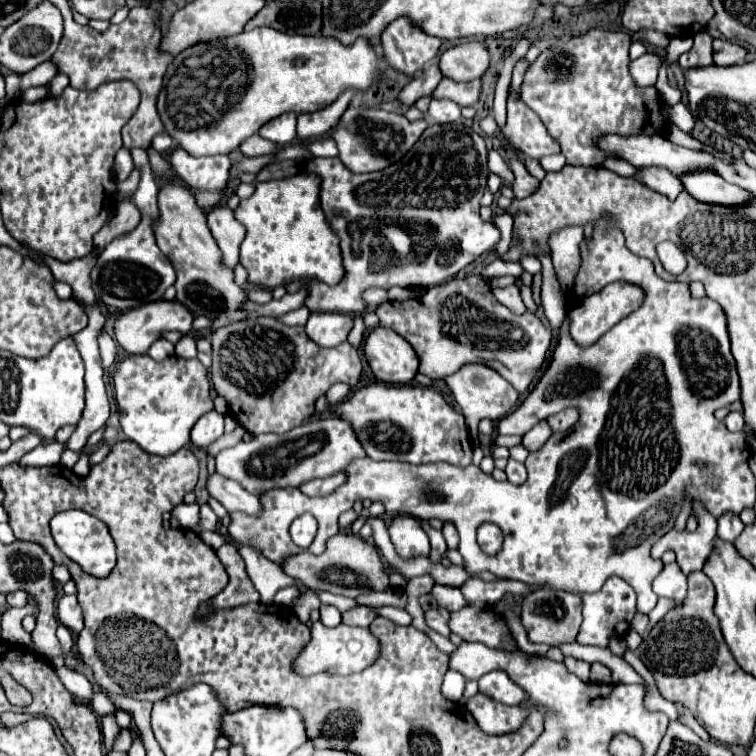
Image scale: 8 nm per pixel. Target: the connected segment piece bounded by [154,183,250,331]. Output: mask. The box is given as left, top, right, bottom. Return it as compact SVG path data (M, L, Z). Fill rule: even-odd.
M178 183L162 185L158 193L160 221L154 227L160 251L170 259L176 269L176 299L188 307L194 315L204 315L214 319L210 331L238 323L238 319L248 319L250 313L244 309L248 295L234 283L234 271L220 263L220 249L206 227L206 215L196 207L192 193Z

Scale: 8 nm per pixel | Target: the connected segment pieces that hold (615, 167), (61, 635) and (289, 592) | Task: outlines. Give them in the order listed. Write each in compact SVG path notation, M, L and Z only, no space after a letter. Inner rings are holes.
M606 159L600 167L602 169L610 169L614 173L622 175L622 177L630 177L634 173L634 167L630 163L626 163L626 161L622 161L622 159Z
M59 624L56 635L62 645L62 649L65 653L71 651L73 646L72 632L62 624Z
M290 586L278 591L274 597L274 602L283 604L283 605L290 605L297 597L298 597L298 587Z

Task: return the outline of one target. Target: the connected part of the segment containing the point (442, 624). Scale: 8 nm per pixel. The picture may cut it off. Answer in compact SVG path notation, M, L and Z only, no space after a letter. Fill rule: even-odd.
M439 608L439 615L432 617L429 614L425 617L426 624L433 630L437 631L444 637L449 637L451 631L448 627L448 621L450 618L450 612L444 608Z

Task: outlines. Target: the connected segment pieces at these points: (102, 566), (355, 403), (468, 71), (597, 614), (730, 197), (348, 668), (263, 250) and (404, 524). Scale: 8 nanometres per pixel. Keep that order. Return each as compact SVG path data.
M70 509L70 511L56 513L50 521L50 527L52 527L52 537L54 537L56 545L72 561L76 561L86 573L90 573L94 577L106 577L108 571L114 569L114 565L116 565L116 545L114 545L114 539L108 531L108 527L100 519L88 515L86 511Z
M374 383L350 393L350 397L338 405L336 415L354 427L366 455L374 461L444 461L456 467L468 467L472 463L464 415L450 407L432 387Z
M468 41L450 47L440 57L440 71L454 81L472 81L490 67L490 51L484 41Z
M610 577L604 587L596 593L584 593L582 597L582 605L584 605L584 623L580 627L580 633L576 637L578 643L582 645L600 645L606 647L608 639L612 635L616 637L624 637L624 633L630 627L630 621L636 613L636 593L634 589L620 577Z
M686 171L680 175L680 183L694 199L706 203L742 205L752 197L742 187L724 181L720 175L716 175L716 171Z
M316 621L316 623L312 623L312 639L304 647L300 657L296 659L294 671L298 671L304 677L314 675L314 673L322 673L322 671L350 675L350 673L358 673L358 671L366 669L370 663L374 663L378 651L380 651L380 643L368 629L348 627L344 623L330 629L330 627L322 625L322 621Z
M294 175L280 181L256 183L250 199L242 199L234 210L246 229L240 245L240 263L248 271L248 281L256 287L274 289L302 277L314 277L336 285L342 275L342 255L338 237L332 233L318 201L320 179L316 175Z
M400 515L394 517L390 527L390 541L396 549L396 553L402 559L414 559L414 557L428 557L430 555L430 541L424 529L420 527L418 519Z

